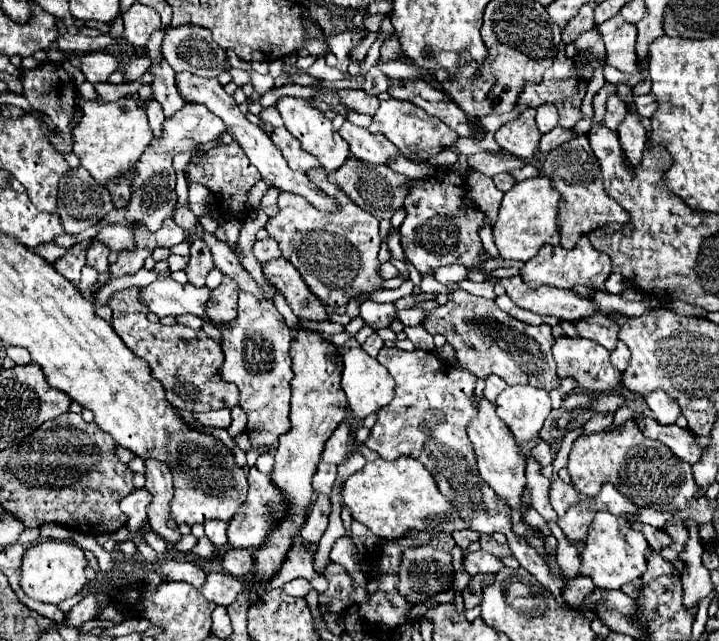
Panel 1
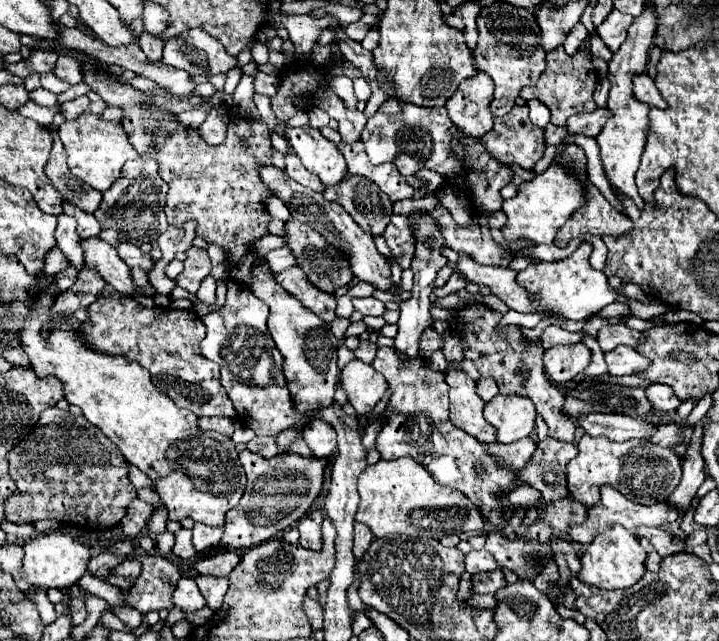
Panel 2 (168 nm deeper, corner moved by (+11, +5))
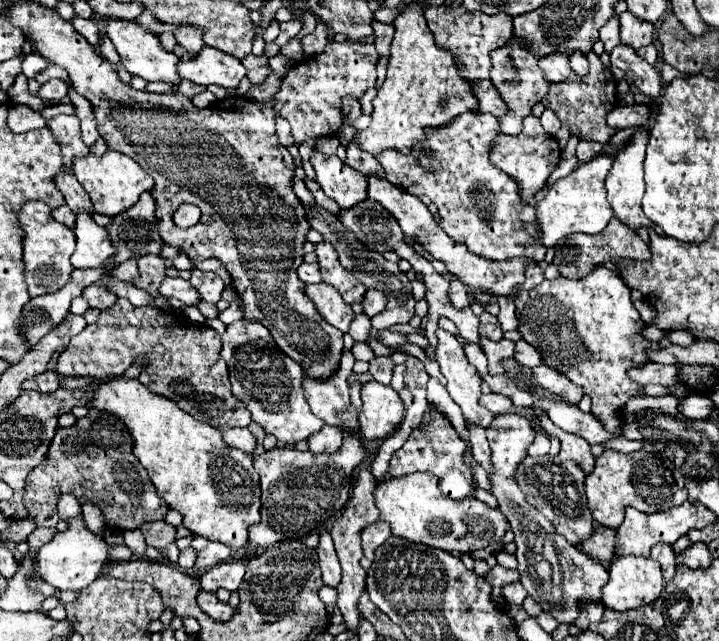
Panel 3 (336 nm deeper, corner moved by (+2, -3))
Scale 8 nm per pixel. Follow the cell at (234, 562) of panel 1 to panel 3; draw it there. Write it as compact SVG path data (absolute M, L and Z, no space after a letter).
M222 562L218 566L212 566L208 572L204 572L200 578L200 584L206 592L216 592L220 588L234 592L242 582L244 572L246 572L246 566L242 562Z

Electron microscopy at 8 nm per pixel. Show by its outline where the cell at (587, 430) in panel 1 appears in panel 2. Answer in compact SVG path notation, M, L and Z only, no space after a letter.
M541 440L531 460L519 472L523 484L533 486L543 494L543 502L567 498L567 480L565 466L571 458L577 456L577 444L561 444L561 440Z

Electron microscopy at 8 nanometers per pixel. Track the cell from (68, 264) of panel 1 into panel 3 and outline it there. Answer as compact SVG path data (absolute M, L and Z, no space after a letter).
M96 282L96 284L90 284L82 290L82 296L84 300L90 304L90 308L98 308L98 310L104 310L104 308L112 308L118 300L116 294L112 294L102 282Z

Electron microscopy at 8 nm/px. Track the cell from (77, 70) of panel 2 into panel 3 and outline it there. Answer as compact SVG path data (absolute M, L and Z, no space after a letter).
M50 80L50 82L42 84L42 88L38 90L38 98L42 98L44 104L48 104L48 102L56 102L56 100L66 98L66 92L68 92L68 84L66 82Z

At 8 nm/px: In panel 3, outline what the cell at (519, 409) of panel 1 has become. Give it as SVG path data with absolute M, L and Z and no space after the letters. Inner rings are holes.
M502 414L492 420L490 428L486 428L486 436L490 442L494 468L488 474L492 482L490 494L498 500L498 510L508 518L510 530L514 532L520 582L526 588L528 596L532 596L532 600L540 604L544 612L580 612L584 604L602 604L602 586L608 580L608 570L600 562L586 556L580 548L572 546L564 536L554 532L554 526L542 516L542 512L528 504L524 492L518 488L516 470L518 464L528 456L528 446L536 436L536 428L532 428L532 424L524 416ZM540 564L546 564L546 568L550 570L538 572Z

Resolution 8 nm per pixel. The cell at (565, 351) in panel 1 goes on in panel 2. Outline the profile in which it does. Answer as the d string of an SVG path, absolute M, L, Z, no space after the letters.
M567 344L567 346L553 346L545 350L543 364L545 372L555 384L565 384L573 380L579 372L583 372L591 362L591 350L583 344Z

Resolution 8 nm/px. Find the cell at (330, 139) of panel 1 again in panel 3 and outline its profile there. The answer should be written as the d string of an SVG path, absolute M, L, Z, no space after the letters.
M316 150L310 162L316 172L316 182L322 186L326 196L338 202L340 208L352 208L368 198L368 180L360 172L354 172L338 156L324 156Z

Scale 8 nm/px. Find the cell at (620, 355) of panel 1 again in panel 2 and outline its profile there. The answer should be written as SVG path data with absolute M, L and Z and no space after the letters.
M617 346L615 350L605 354L605 362L609 366L609 374L623 376L623 374L637 374L649 366L649 360L635 352L629 346Z

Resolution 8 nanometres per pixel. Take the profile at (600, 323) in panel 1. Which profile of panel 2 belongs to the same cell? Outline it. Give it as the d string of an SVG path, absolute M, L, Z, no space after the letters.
M607 324L597 332L597 342L603 352L613 350L617 344L635 346L641 340L641 334L637 330L631 330L623 324Z

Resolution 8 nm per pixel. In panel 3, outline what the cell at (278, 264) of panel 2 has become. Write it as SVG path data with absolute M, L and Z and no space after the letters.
M308 262L300 264L300 268L298 268L298 278L300 278L304 284L318 284L318 282L322 282L318 264L308 264Z

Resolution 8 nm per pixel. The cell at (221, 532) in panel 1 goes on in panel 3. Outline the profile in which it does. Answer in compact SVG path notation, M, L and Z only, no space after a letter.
M210 542L196 558L196 566L194 566L194 572L200 574L204 572L206 568L214 566L214 564L222 564L230 558L230 548L224 546L224 544L218 544L218 542Z

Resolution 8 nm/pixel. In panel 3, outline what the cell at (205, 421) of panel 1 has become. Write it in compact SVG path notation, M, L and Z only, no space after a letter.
M234 428L234 430L226 430L224 434L224 440L226 444L230 444L232 448L240 448L244 452L254 452L256 448L256 438L254 434L248 430L248 428Z

